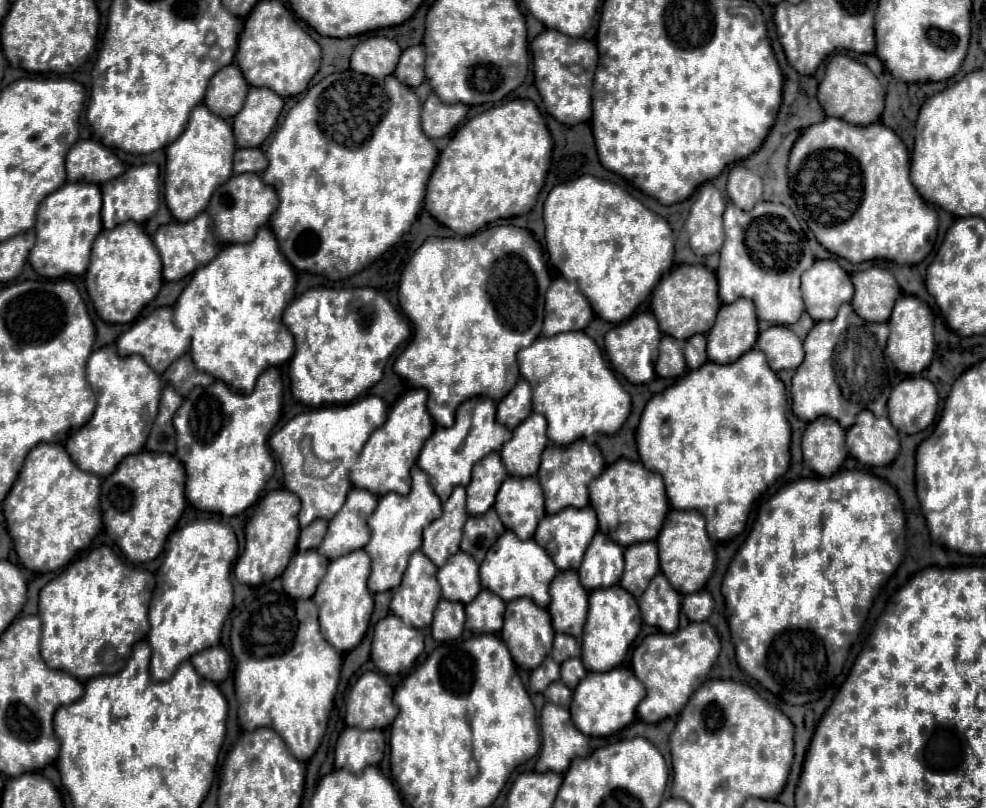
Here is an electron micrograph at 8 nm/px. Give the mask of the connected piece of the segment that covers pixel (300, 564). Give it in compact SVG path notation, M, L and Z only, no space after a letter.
M317 550L295 552L287 570L281 574L283 590L291 598L311 598L327 566L329 566L329 560L323 558Z

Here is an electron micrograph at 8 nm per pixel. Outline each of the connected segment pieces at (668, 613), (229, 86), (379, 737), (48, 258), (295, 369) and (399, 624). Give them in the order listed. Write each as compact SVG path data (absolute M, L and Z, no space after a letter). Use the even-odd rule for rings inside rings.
M657 574L643 596L639 598L639 610L643 622L649 626L657 626L663 632L675 632L679 626L679 608L681 596L671 588L663 574Z
M229 64L213 74L207 86L205 106L213 114L225 120L231 120L243 108L247 90L249 90L249 84L243 78L241 70L235 64Z
M345 728L335 744L335 768L359 774L365 766L381 762L383 750L385 738L381 730Z
M67 182L49 194L37 210L35 234L37 242L29 254L29 262L39 276L63 278L83 276L89 266L91 244L101 232L101 190L89 182Z
M325 286L309 288L287 306L287 310L283 312L283 324L295 338L295 354L289 362L291 394L295 400L307 406L352 402L381 380L389 356L411 338L409 322L391 306L391 302L383 294L379 294L371 286L353 290L335 290Z
M387 614L375 624L371 658L379 672L399 674L403 670L409 670L421 652L423 634L413 626L407 626L401 618L395 618L395 614Z

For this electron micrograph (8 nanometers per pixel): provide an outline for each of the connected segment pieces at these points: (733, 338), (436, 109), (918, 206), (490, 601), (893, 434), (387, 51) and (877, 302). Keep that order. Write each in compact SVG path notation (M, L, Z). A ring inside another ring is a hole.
M749 298L723 304L715 326L707 334L707 358L717 364L735 362L757 340L757 316Z
M433 92L427 96L421 112L423 130L429 138L443 138L451 134L457 124L465 118L467 106L465 104L443 104Z
M825 118L801 132L789 154L787 172L799 216L829 252L849 262L881 258L897 264L917 264L933 250L937 238L937 212L911 184L907 146L891 128L879 122L871 126L851 126L839 118Z
M481 590L473 602L465 604L465 626L475 634L499 632L503 626L503 610L505 602L499 596L491 594L491 590Z
M863 410L857 414L855 426L847 430L847 450L851 456L855 456L865 466L885 466L893 462L893 458L899 452L899 434L885 416L877 418L869 410Z
M373 36L355 46L351 54L351 70L373 78L385 78L393 74L399 56L401 48L395 40L389 40L385 36Z
M871 266L853 274L851 280L855 286L853 310L867 322L887 322L895 300L901 296L895 276L885 268Z

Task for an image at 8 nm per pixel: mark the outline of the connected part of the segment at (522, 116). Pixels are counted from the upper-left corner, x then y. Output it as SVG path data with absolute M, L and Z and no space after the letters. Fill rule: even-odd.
M515 98L505 104L493 106L461 124L451 142L447 144L447 148L439 154L437 166L433 168L433 174L427 184L425 210L461 236L475 234L477 230L495 220L527 214L535 206L537 196L545 184L549 160L551 136L541 112L531 100Z

